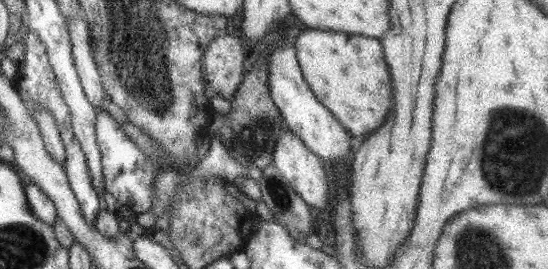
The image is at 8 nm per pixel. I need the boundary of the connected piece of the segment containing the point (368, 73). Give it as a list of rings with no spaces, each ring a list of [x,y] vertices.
[[[307,28],[295,38],[294,51],[309,89],[349,134],[351,157],[360,142],[384,123],[391,107],[391,78],[379,39]]]

